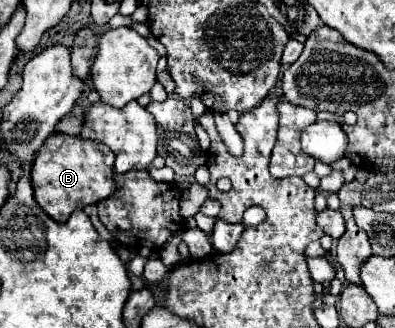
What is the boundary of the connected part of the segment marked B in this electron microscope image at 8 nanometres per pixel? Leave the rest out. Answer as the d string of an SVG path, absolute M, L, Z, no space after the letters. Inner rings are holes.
M52 133L36 153L32 187L38 205L54 221L66 221L74 209L102 201L114 193L114 153L98 141Z

